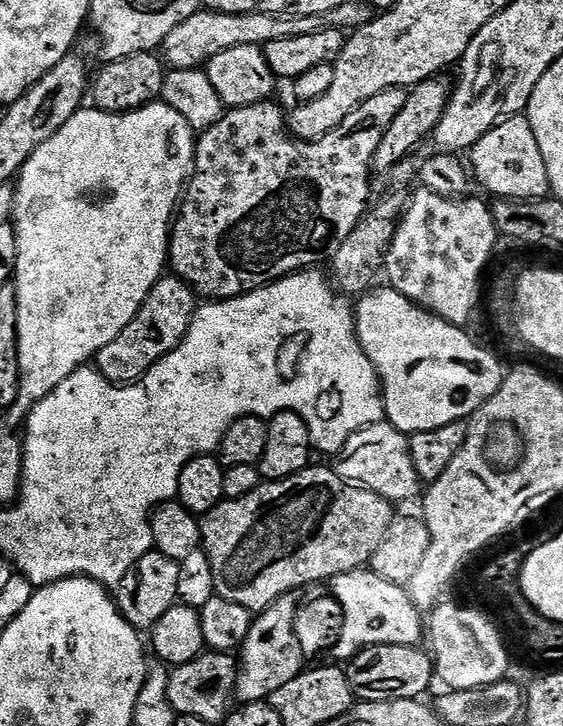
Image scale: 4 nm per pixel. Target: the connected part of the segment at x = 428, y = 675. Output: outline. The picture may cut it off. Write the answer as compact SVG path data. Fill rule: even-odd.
M372 644L357 650L343 665L344 676L352 688L353 697L360 702L386 702L387 700L420 700L423 692L434 684L434 661L427 651L419 652L411 644Z

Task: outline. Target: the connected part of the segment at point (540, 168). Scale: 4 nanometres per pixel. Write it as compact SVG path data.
M527 115L508 116L493 124L489 132L478 138L478 142L470 149L472 155L472 166L470 172L476 180L492 195L492 198L501 200L531 200L532 192L532 172L543 174L546 170L546 162L542 162L542 150L538 150L538 138L534 138L534 130L530 126Z

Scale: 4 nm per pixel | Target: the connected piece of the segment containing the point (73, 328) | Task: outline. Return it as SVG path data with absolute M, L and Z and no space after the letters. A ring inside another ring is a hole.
M162 102L146 104L133 112L100 112L91 106L81 107L48 140L34 149L14 180L10 205L10 223L14 237L14 285L16 288L16 354L19 371L25 377L40 376L52 363L67 369L80 366L110 341L136 316L145 294L156 285L166 268L170 225L178 204L176 175L180 164L187 165L194 156L194 129L177 111Z

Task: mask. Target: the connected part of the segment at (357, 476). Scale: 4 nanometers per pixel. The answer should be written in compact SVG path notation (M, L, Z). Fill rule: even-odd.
M387 422L368 424L365 428L351 433L345 444L340 447L335 457L334 471L342 477L361 488L369 488L383 500L397 502L396 500L412 500L421 495L422 481L416 473L412 455L408 449L409 437L398 431L394 425Z

